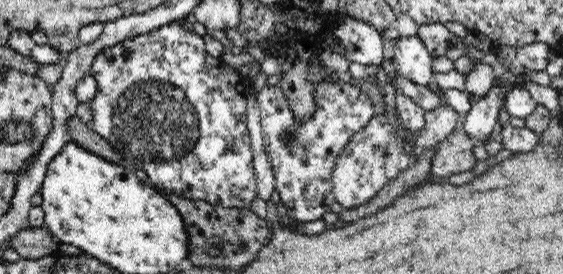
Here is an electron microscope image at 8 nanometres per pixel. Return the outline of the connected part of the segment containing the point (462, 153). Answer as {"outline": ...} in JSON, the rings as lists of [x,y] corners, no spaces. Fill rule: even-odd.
{"outline":[[[454,129],[441,143],[436,146],[436,152],[431,164],[434,176],[447,176],[466,172],[474,168],[477,158],[473,153],[475,146],[464,129]]]}

